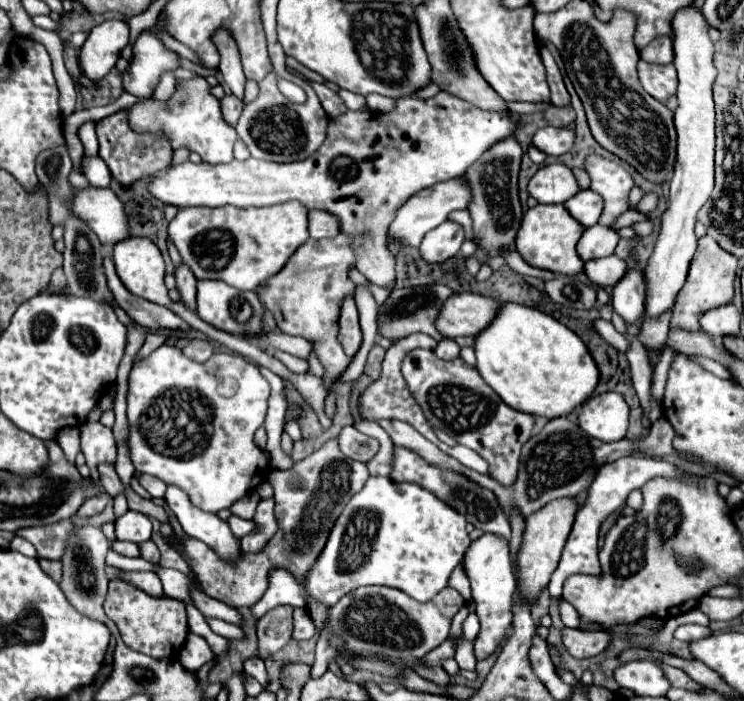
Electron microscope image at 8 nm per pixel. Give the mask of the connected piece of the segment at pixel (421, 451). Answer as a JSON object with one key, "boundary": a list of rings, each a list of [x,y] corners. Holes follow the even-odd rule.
{"boundary":[[[559,417],[559,419],[551,419],[539,435],[531,437],[525,445],[523,445],[523,453],[521,453],[521,465],[519,465],[519,473],[517,473],[517,481],[509,487],[497,483],[493,477],[489,475],[481,475],[469,467],[465,467],[463,463],[459,463],[457,459],[453,459],[451,455],[443,453],[437,445],[433,445],[431,441],[423,439],[415,429],[411,429],[411,425],[403,423],[403,421],[379,421],[379,425],[389,433],[389,437],[393,439],[393,443],[397,447],[405,447],[415,451],[419,457],[423,457],[427,463],[443,469],[443,471],[455,471],[467,479],[471,479],[473,483],[489,489],[495,493],[499,505],[503,507],[505,515],[509,517],[511,511],[519,511],[521,517],[529,517],[531,513],[539,511],[541,507],[545,507],[549,501],[561,499],[561,497],[583,497],[583,493],[587,491],[587,485],[591,485],[591,481],[595,479],[595,473],[599,469],[599,465],[611,463],[619,457],[625,457],[627,453],[633,451],[643,451],[647,455],[655,455],[655,457],[663,457],[673,453],[671,447],[671,439],[673,439],[673,427],[669,425],[669,421],[665,417],[657,419],[655,425],[651,427],[651,433],[647,439],[643,441],[615,441],[615,443],[603,443],[597,441],[593,437],[589,437],[587,433],[583,433],[575,423],[571,423],[567,417]],[[527,459],[531,459],[531,485],[529,485],[529,475],[527,475]]]}

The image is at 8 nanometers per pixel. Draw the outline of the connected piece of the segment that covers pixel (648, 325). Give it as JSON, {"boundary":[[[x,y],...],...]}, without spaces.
{"boundary":[[[673,307],[659,317],[643,320],[637,338],[644,347],[656,351],[660,347],[666,346],[672,312]]]}

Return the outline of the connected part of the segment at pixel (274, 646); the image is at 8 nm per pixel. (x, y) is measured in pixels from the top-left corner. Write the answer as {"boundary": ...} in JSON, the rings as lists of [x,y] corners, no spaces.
{"boundary":[[[279,605],[267,611],[257,623],[257,637],[259,637],[259,657],[265,659],[271,653],[279,651],[289,639],[293,629],[293,607]]]}

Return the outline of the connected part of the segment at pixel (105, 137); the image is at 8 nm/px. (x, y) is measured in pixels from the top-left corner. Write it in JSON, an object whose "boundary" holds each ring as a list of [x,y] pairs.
{"boundary":[[[113,113],[97,123],[97,137],[99,137],[99,155],[107,163],[111,175],[119,183],[133,185],[139,179],[153,177],[155,173],[163,171],[171,163],[171,149],[159,141],[159,137],[135,137],[131,129],[127,129],[127,119],[123,113]]]}

